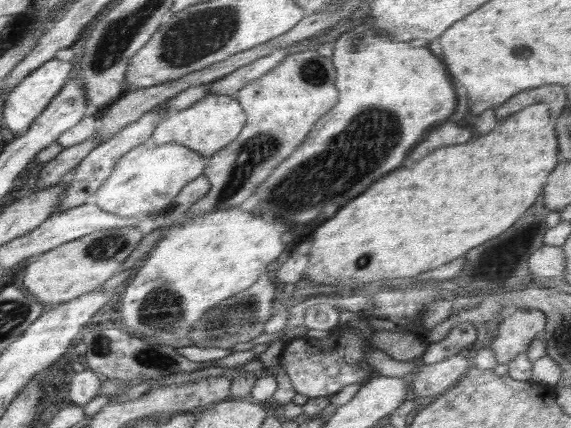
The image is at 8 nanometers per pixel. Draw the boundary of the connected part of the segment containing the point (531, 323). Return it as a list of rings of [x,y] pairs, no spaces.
[[[519,308],[501,319],[497,337],[489,344],[498,364],[509,364],[514,356],[526,352],[534,339],[542,335],[546,324],[547,317],[536,308]]]

